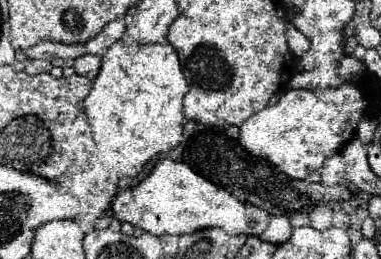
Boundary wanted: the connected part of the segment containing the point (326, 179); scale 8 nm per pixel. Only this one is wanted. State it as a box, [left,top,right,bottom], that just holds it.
[321,153,343,185]

